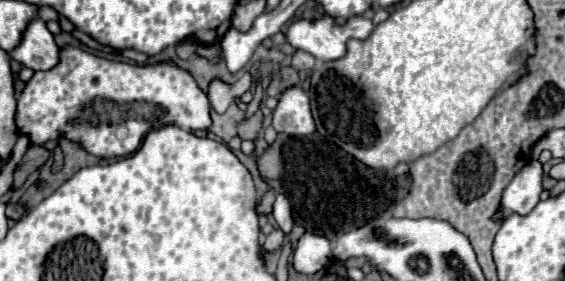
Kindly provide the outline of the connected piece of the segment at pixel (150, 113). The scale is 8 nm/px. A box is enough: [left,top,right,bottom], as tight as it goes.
[16,47,210,157]

